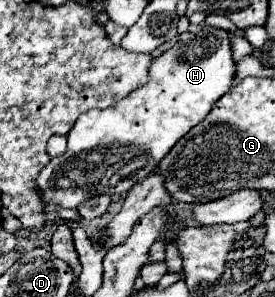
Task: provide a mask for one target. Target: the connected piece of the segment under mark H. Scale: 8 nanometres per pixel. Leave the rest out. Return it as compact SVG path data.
M201 26L201 30L187 30L177 38L179 42L175 46L171 46L151 62L147 84L133 90L127 98L119 100L107 110L89 110L77 118L71 134L67 136L67 152L53 158L39 174L37 186L45 202L53 206L75 208L91 196L127 192L131 186L155 172L161 158L177 144L177 140L183 138L193 126L203 122L215 102L225 92L229 92L235 82L235 60L231 52L229 32L213 26Z

